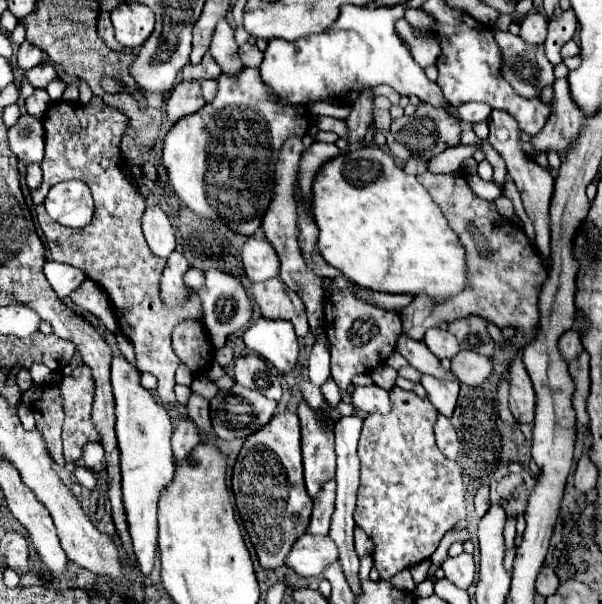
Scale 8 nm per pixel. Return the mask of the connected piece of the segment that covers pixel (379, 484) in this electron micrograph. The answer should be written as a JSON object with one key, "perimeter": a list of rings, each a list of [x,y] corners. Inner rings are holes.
{"perimeter":[[[398,386],[390,390],[390,400],[394,404],[392,412],[388,412],[386,416],[368,414],[364,418],[358,446],[362,476],[358,488],[358,502],[354,510],[356,526],[360,526],[374,540],[374,568],[380,572],[384,580],[392,578],[402,568],[412,568],[428,560],[438,548],[442,536],[460,520],[466,520],[466,500],[460,468],[454,462],[446,460],[446,470],[438,470],[438,464],[444,462],[444,456],[434,442],[434,420],[438,418],[438,410],[430,404],[430,400],[420,398],[414,392],[406,392]]]}

